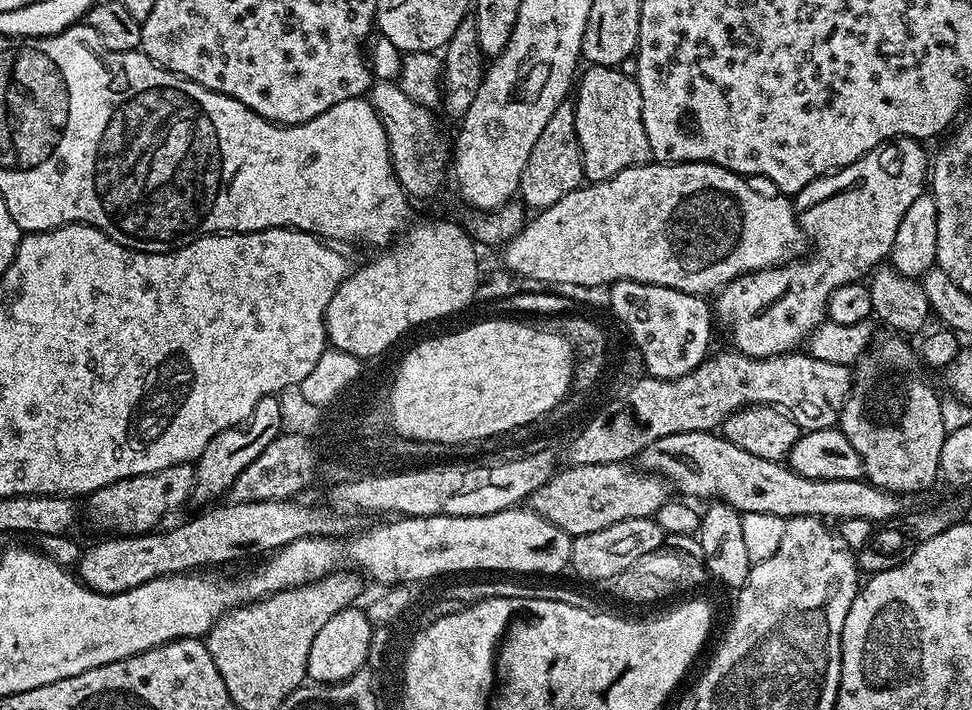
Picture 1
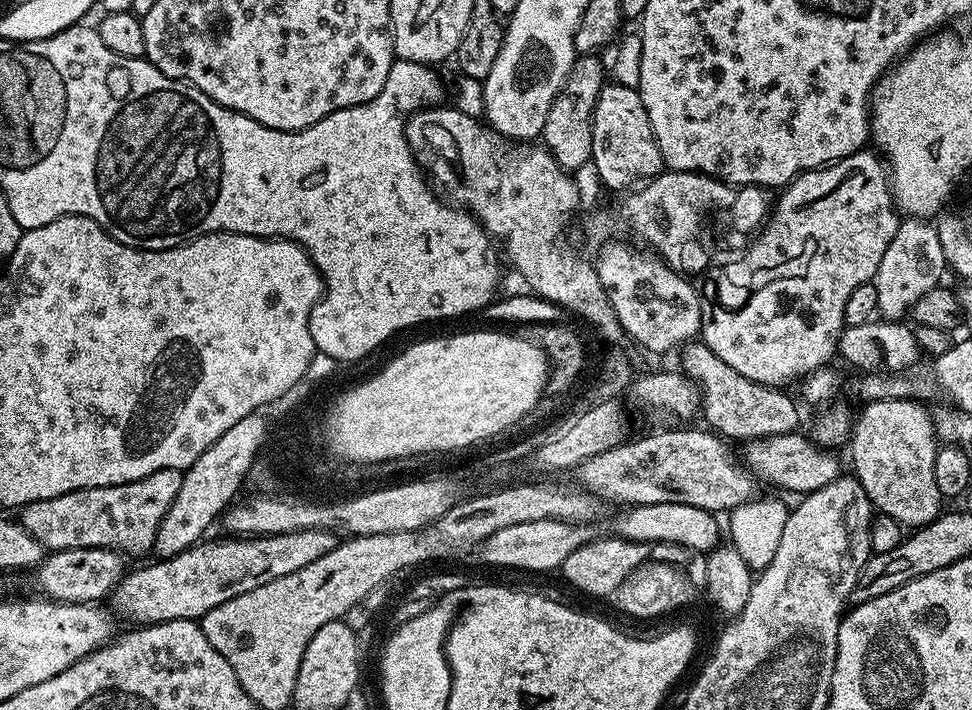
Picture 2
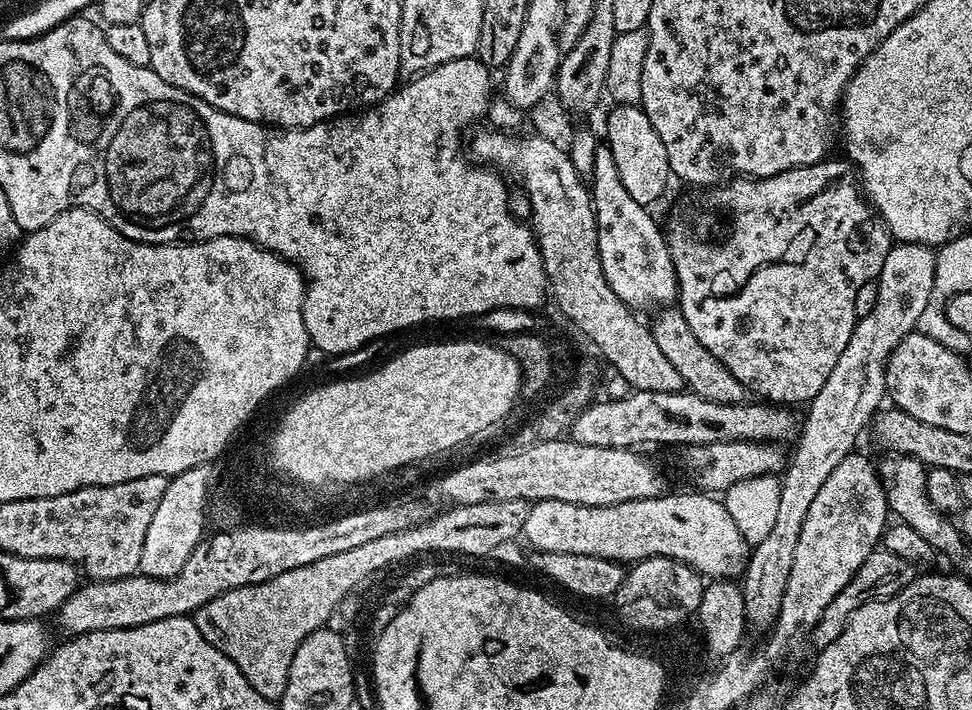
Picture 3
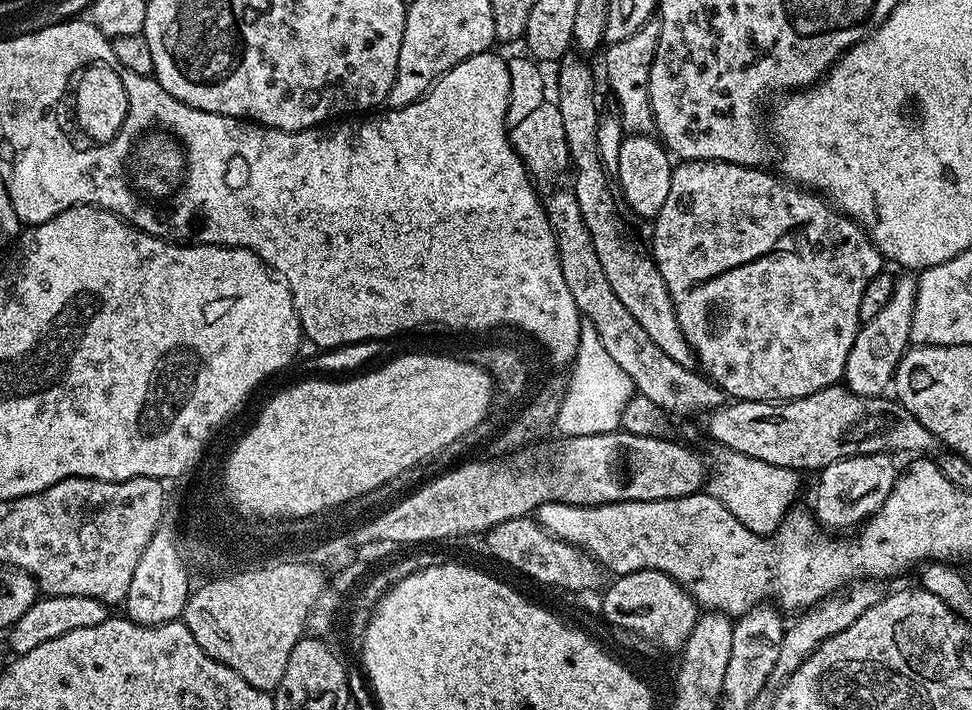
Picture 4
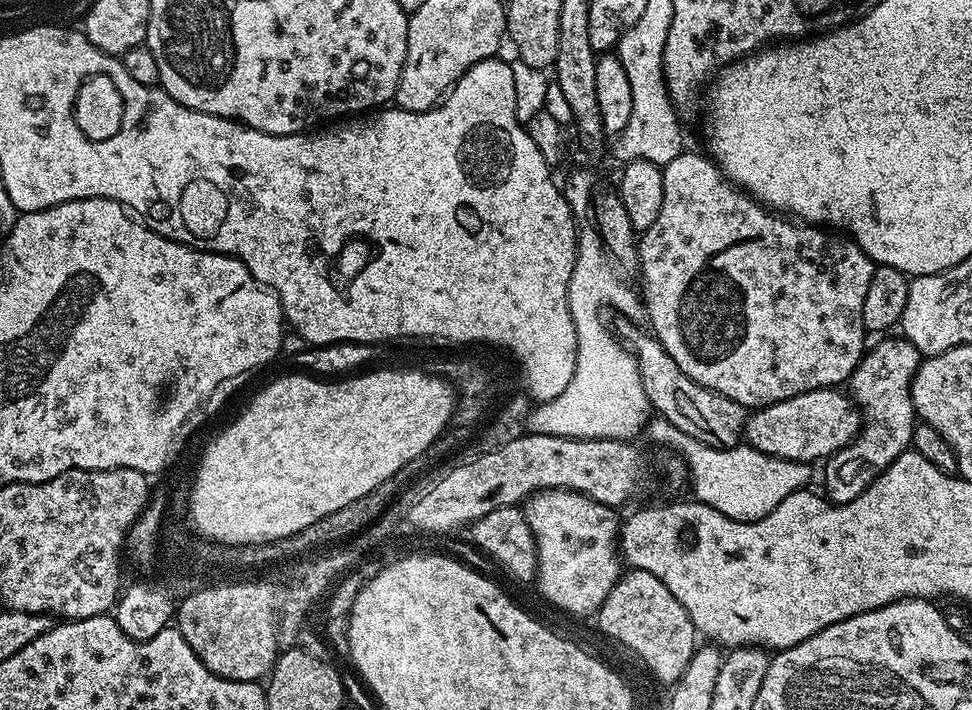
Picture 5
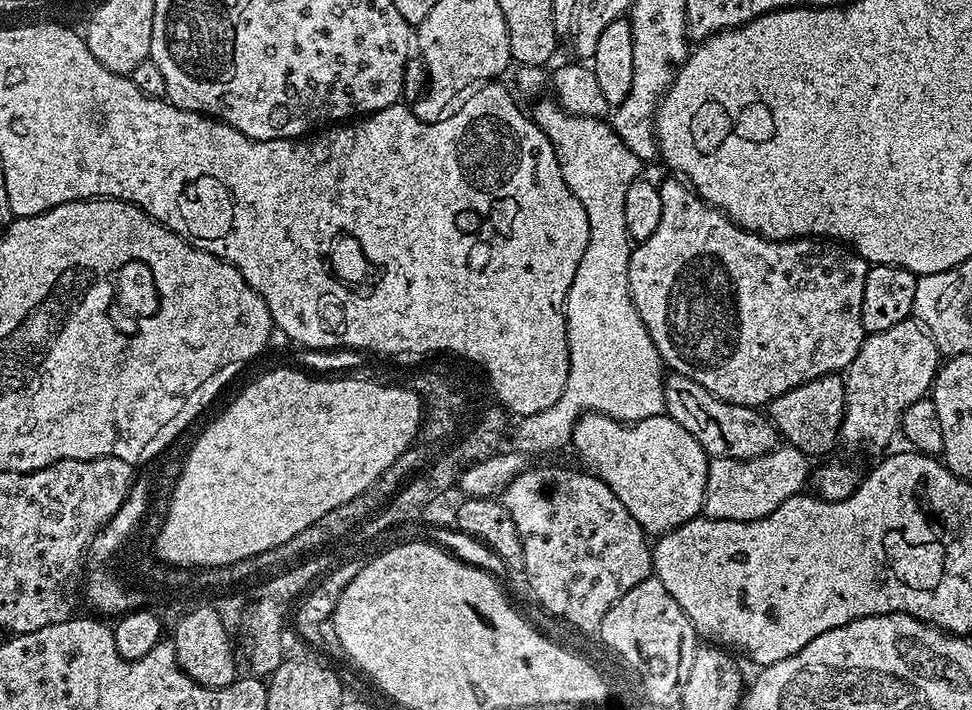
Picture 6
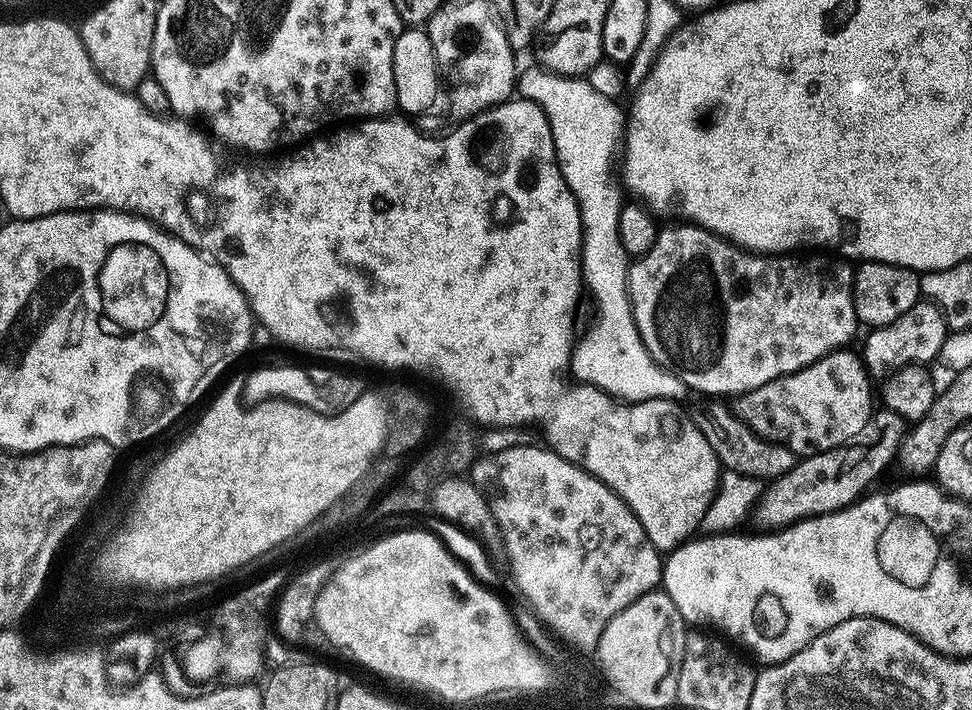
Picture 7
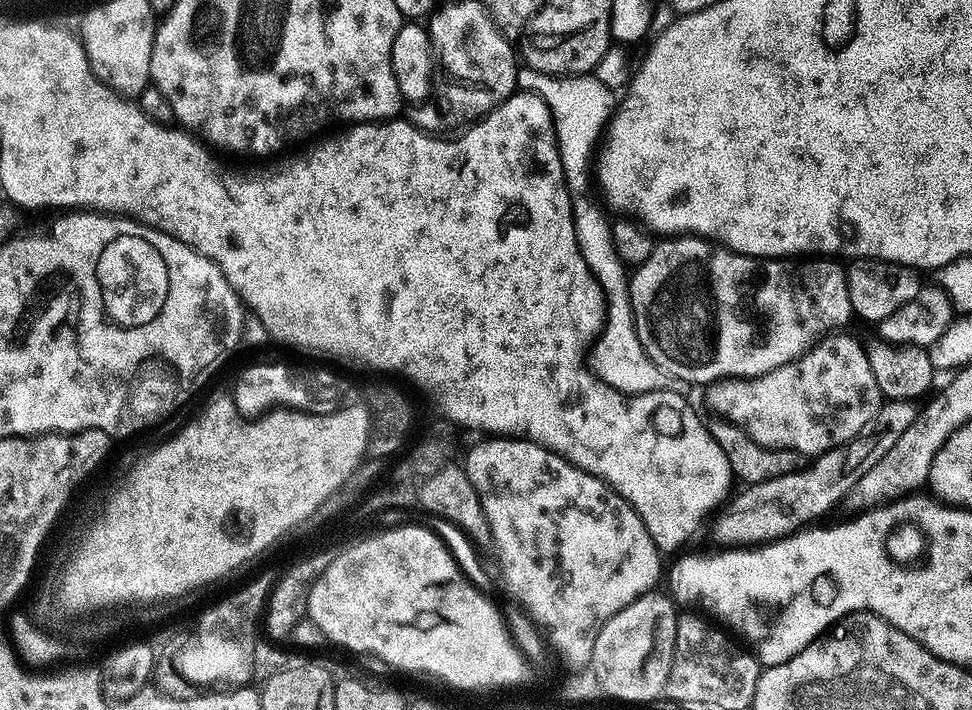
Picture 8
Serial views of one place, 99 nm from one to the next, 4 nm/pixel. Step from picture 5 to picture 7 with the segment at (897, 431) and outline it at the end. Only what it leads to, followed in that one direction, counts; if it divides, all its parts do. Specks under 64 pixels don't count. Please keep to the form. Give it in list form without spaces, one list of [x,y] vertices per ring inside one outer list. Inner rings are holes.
[[[917,302],[910,306],[894,322],[881,328],[873,328],[864,340],[862,359],[869,373],[901,370],[909,365],[928,366],[931,360],[939,357],[944,340],[950,335],[950,329],[943,313],[931,302]]]

